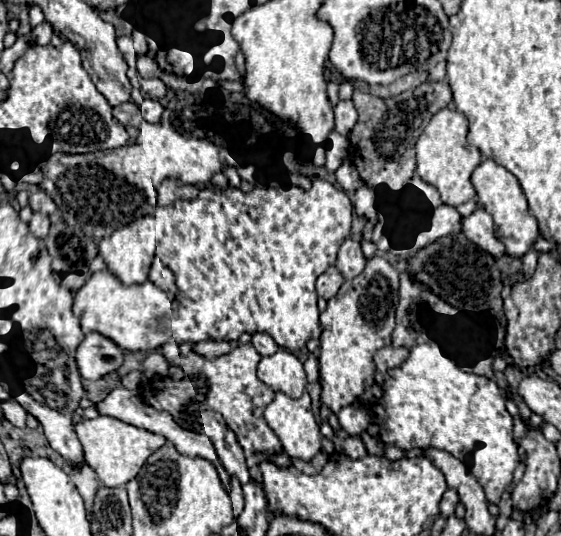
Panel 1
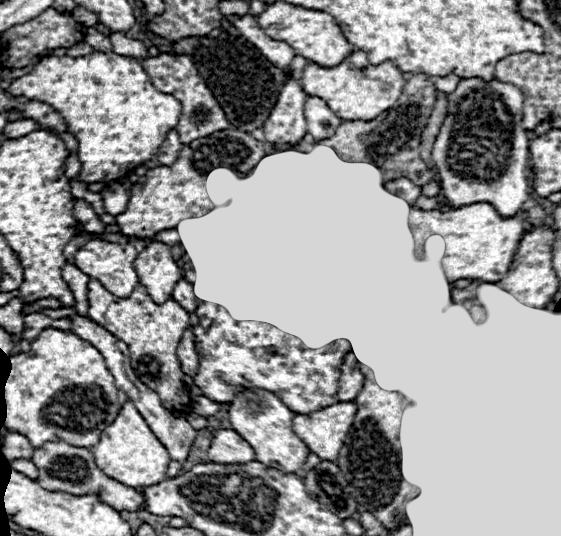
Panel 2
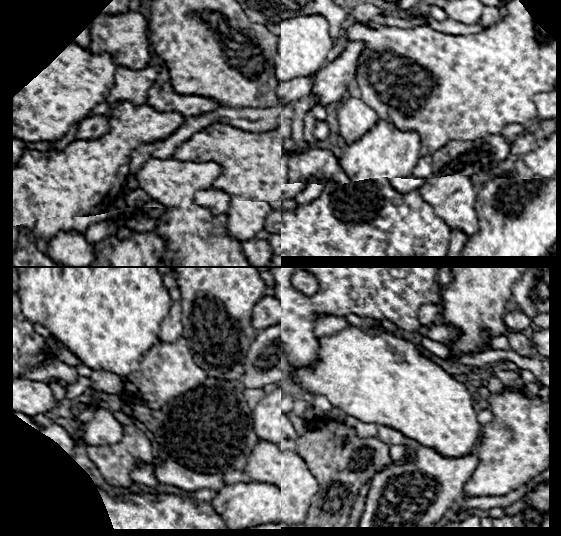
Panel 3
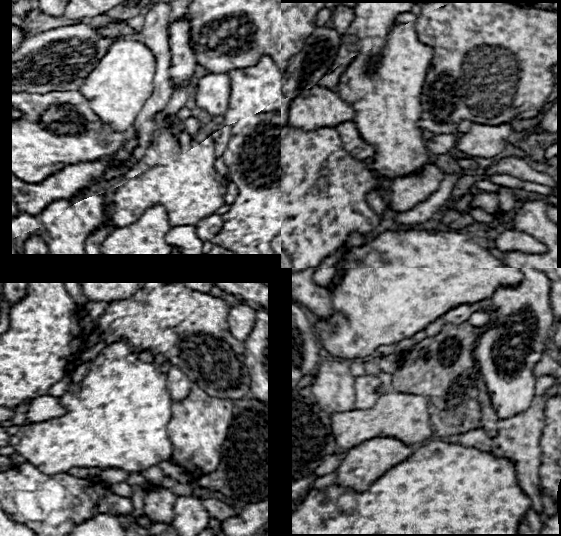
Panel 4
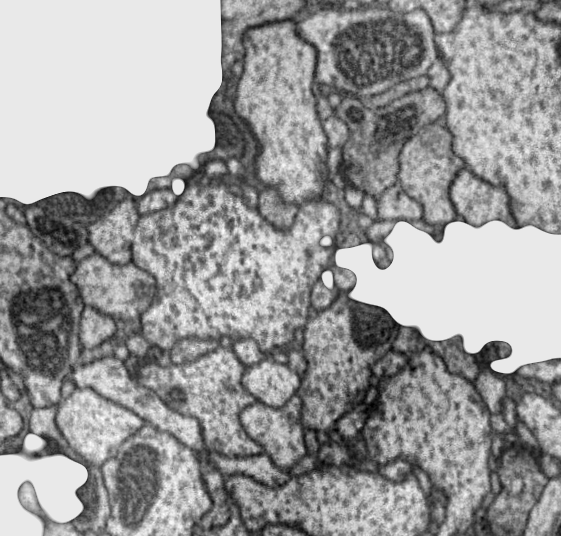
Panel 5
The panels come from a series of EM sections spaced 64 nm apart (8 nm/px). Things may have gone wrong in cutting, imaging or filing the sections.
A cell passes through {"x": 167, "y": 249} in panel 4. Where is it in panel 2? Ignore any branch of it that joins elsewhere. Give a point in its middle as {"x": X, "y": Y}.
{"x": 113, "y": 265}

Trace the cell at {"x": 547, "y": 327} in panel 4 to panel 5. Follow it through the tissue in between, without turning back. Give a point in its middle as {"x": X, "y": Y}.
{"x": 363, "y": 52}

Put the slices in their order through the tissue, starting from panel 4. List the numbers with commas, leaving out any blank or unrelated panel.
4, 3, 5, 2, 1

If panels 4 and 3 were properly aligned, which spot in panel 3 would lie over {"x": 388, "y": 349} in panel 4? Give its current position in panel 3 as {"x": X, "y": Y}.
{"x": 324, "y": 408}

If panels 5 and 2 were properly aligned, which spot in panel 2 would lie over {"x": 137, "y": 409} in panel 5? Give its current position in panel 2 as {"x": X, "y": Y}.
{"x": 141, "y": 407}

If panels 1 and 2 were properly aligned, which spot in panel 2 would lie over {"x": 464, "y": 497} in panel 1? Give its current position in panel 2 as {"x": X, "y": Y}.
{"x": 21, "y": 114}

